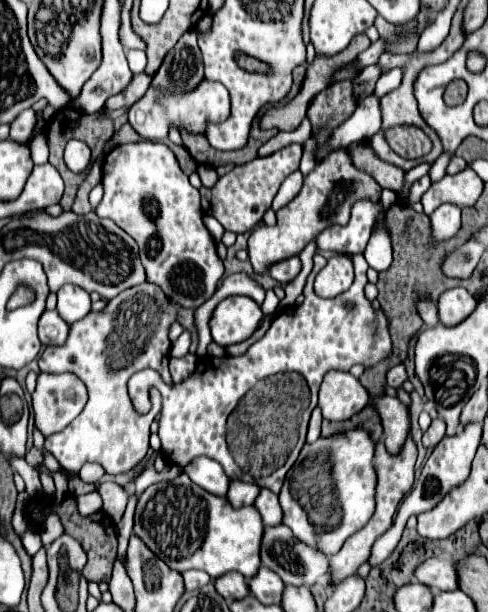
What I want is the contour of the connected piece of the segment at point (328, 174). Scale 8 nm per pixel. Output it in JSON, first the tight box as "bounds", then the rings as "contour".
{"bounds":[249,154,379,272],"contour":[[[329,154],[309,176],[301,192],[283,208],[277,210],[277,224],[259,224],[249,236],[249,260],[257,272],[265,272],[267,266],[301,254],[301,250],[333,224],[347,224],[351,216],[351,204],[355,200],[379,200],[379,184],[371,174],[357,170],[349,154]]]}

